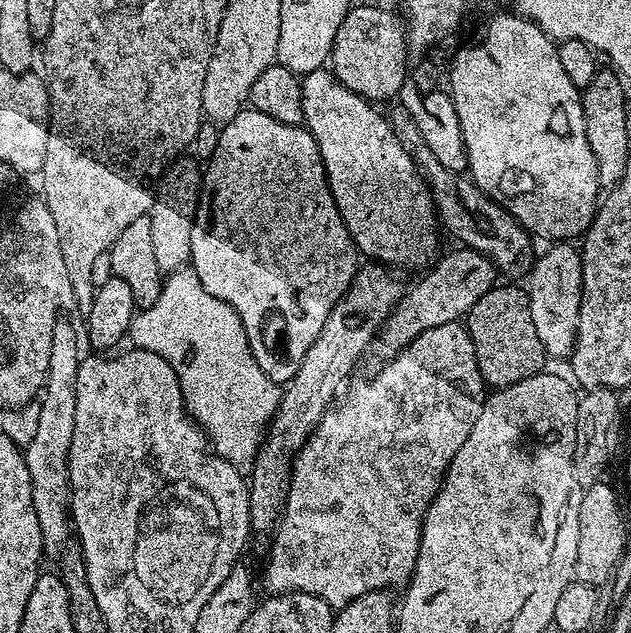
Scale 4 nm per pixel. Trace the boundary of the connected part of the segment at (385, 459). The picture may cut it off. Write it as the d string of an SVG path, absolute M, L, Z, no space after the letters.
M462 322L432 326L432 330L424 330L424 334L417 336L403 352L399 352L394 359L385 361L381 367L382 369L371 380L362 380L359 384L352 385L350 389L349 387L345 389L346 397L344 392L337 403L327 408L314 435L298 451L298 456L294 460L294 471L290 474L290 497L286 500L282 518L272 533L274 545L270 548L270 561L266 564L266 584L270 587L271 593L307 592L325 600L331 608L339 610L369 592L390 590L393 589L393 584L405 586L410 582L420 550L422 523L426 511L440 490L442 479L446 476L452 458L456 458L456 450L464 446L468 434L472 434L472 426L476 426L476 418L480 418L480 410L488 395L488 385L480 374L472 338L465 323Z

